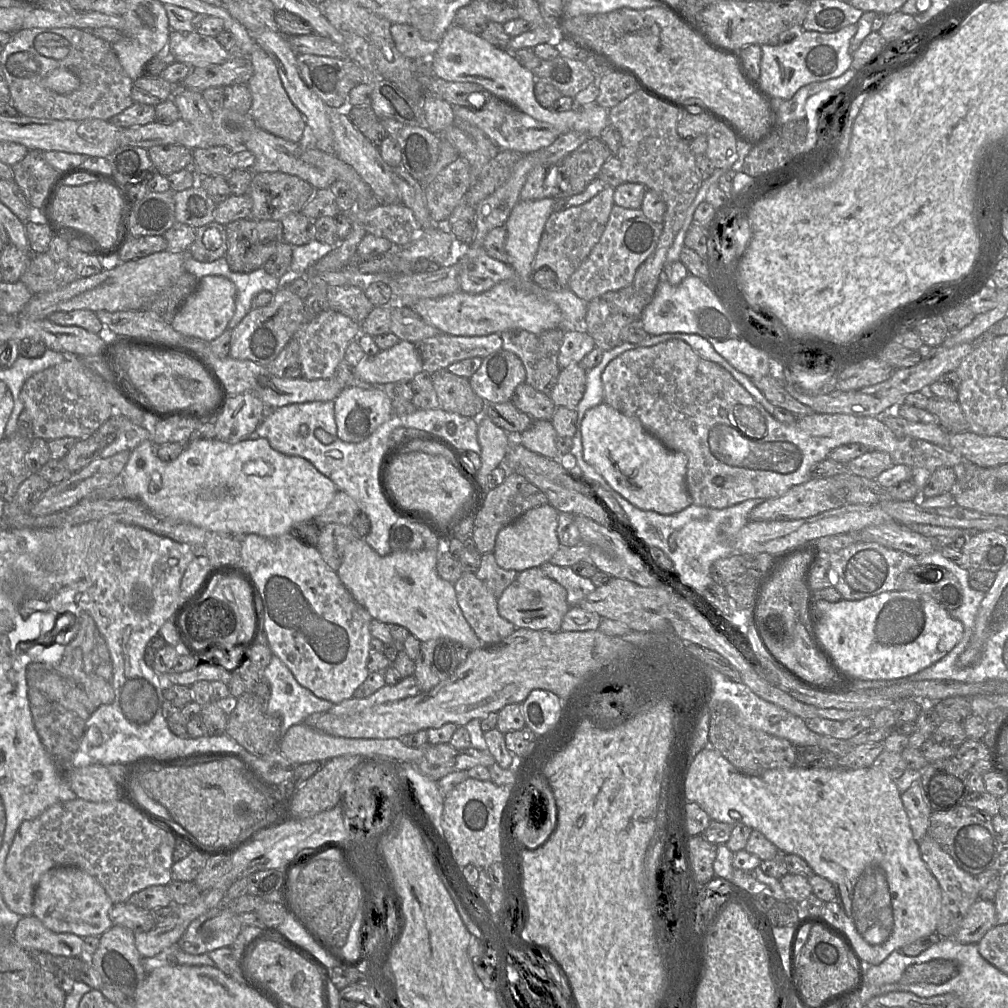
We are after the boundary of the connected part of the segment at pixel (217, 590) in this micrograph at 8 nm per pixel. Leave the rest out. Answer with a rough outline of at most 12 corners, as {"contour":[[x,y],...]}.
{"contour":[[228,573],[176,615],[187,645],[227,654],[249,642],[248,584]]}

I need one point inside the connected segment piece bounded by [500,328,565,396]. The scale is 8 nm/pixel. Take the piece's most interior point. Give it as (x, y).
(539, 353)

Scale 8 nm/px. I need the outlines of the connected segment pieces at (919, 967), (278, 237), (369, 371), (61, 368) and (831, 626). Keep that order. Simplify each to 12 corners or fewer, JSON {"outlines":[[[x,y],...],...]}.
{"outlines":[[[955,960],[909,965],[904,985],[941,985],[959,974]],[[281,220],[225,225],[234,272],[262,268],[283,240]],[[400,340],[355,366],[370,384],[411,382],[423,370],[415,344]],[[79,357],[20,392],[34,437],[86,439],[117,414]],[[928,595],[817,603],[812,635],[853,682],[941,660],[963,624]]]}

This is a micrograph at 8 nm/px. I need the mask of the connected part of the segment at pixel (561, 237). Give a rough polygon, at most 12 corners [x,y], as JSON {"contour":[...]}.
{"contour":[[606,186],[553,212],[532,262],[561,288],[588,257],[614,205]]}

